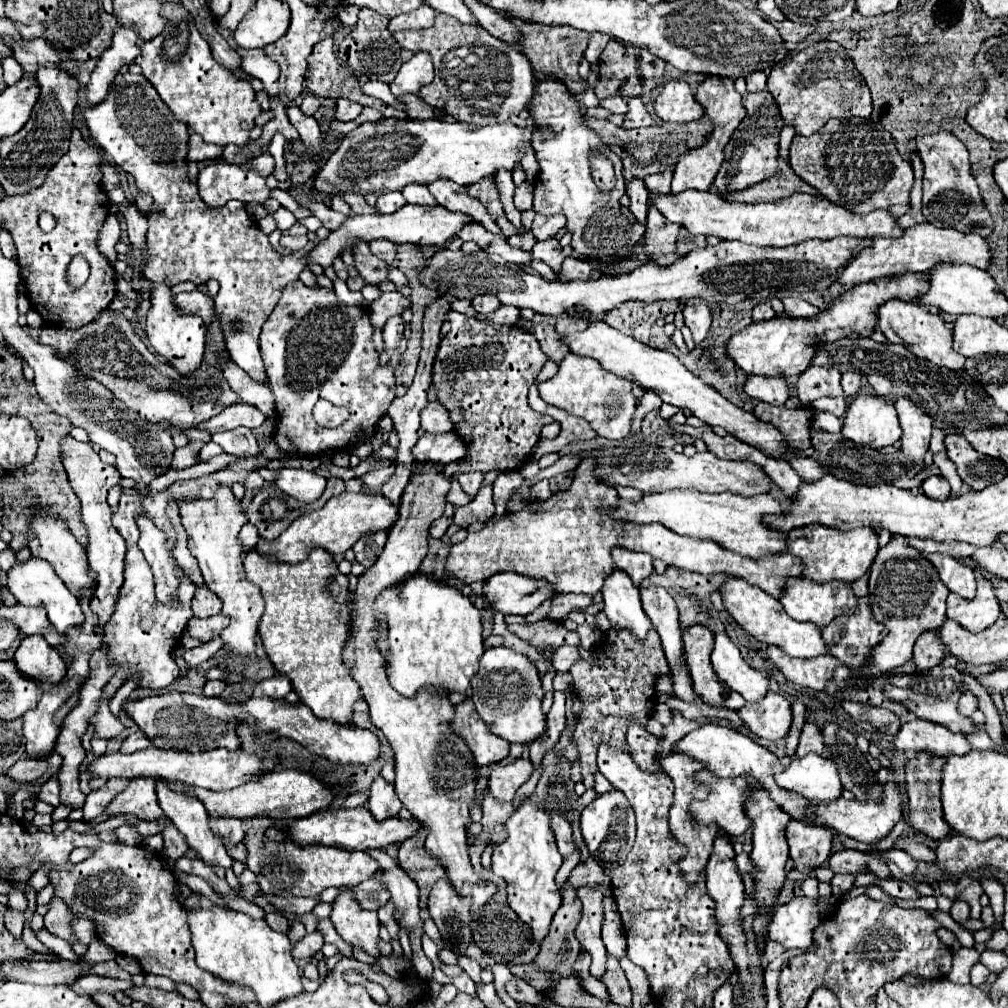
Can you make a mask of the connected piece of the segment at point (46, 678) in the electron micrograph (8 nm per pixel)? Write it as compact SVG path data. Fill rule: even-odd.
M25 636L17 648L17 668L37 682L59 684L67 674L61 654L41 636Z

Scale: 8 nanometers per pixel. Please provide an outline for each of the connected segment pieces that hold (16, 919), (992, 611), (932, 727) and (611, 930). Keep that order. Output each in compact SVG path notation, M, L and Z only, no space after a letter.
M8 908L4 916L4 921L12 921L12 934L16 938L20 937L24 928L24 914L23 912L12 911Z
M977 578L977 596L973 600L963 600L957 594L949 594L947 598L947 618L955 620L969 632L987 630L999 616L999 600L995 598L993 584L985 578Z
M911 720L901 726L895 734L893 746L897 750L929 750L935 756L963 756L969 754L971 744L967 742L965 734L955 734L945 726L925 722L925 720Z
M601 886L601 890L607 892L607 898L603 902L605 906L605 922L603 922L603 942L607 946L607 952L611 956L621 958L625 954L625 938L623 938L623 924L619 918L619 910L615 910L615 900L611 896L611 888Z

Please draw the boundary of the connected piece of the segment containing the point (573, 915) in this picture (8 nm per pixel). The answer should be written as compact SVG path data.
M569 882L563 884L561 892L563 904L553 918L551 936L543 942L543 948L537 954L535 964L541 970L555 970L555 974L569 976L573 974L573 962L581 952L579 940L575 938L575 926L581 918L581 900L577 898L577 888Z

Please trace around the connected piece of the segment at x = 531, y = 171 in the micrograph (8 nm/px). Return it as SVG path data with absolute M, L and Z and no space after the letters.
M529 148L529 150L527 150L527 154L523 156L521 166L523 166L525 174L527 174L527 180L529 180L529 182L535 182L535 180L537 180L537 172L539 172L539 164L537 164L535 154L533 154L533 150L531 150L531 148Z

